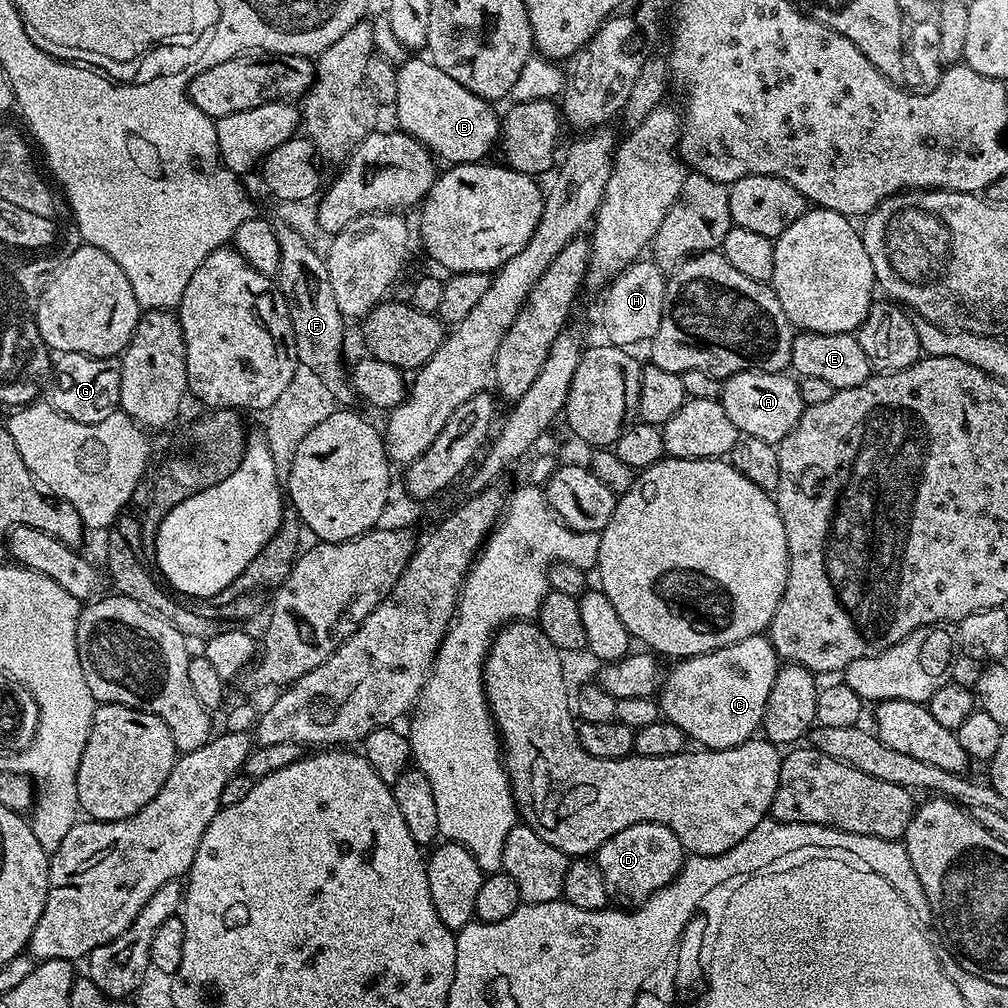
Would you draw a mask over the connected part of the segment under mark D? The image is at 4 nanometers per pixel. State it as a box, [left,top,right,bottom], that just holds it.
[594,824,686,910]

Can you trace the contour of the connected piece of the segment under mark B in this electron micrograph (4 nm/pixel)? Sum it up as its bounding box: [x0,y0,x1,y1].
[394,58,501,165]

